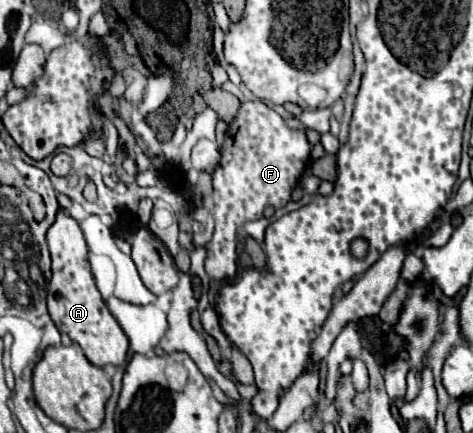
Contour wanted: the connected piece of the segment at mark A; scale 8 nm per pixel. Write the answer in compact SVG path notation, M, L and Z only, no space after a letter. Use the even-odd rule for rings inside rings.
M59 211L55 223L47 231L47 243L52 260L47 307L53 323L83 349L85 357L93 365L123 365L127 359L129 339L125 337L115 317L109 313L99 289L95 287L87 259L87 245L79 223L65 211Z

